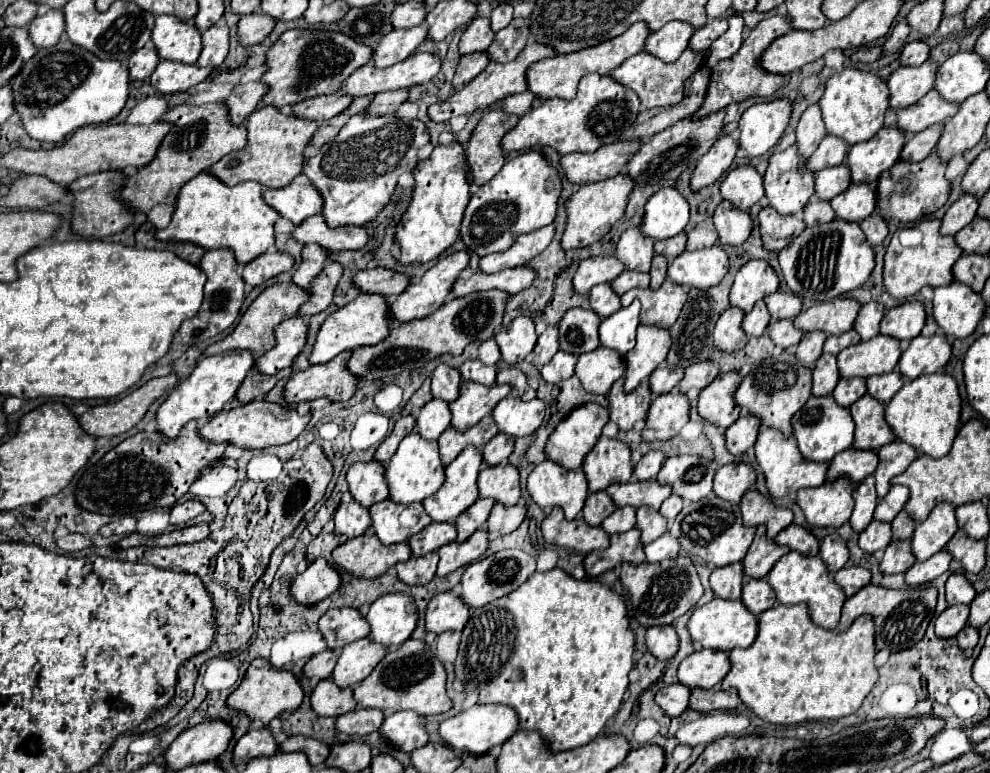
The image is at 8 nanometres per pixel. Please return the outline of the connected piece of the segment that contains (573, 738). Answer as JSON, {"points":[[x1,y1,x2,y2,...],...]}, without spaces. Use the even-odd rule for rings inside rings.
{"points":[[554,567,552,571,546,573,532,573,526,583,512,591,510,595,496,599,480,609,472,609,470,621,462,631,462,643,460,643,460,651,458,651,458,659,456,663,462,667,464,673,464,691,470,695,478,695,478,703,504,703,510,705,512,709,516,709,518,717,520,717,520,727,526,731,540,731,542,737,550,743,552,751,568,751,568,749,576,749,582,747,586,743,590,743,594,737,598,737,602,733,602,729,606,727,606,721,618,711,620,703,622,703,622,695,628,687,628,673,634,667,634,643,636,643,636,635,630,629,628,623,628,609,626,609,626,601,622,595,614,593,606,583,600,583,596,579,582,579,576,581,572,575,568,575,566,571]]}

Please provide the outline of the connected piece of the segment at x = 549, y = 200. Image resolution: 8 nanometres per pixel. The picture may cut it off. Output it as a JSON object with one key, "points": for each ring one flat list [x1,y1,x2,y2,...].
{"points":[[526,151,510,157,500,173,496,173,488,185,476,187,470,197,460,225,460,239,466,245,466,251,476,253,478,257,498,253,512,247,516,237,550,225,556,217,560,187,560,177,544,155]]}

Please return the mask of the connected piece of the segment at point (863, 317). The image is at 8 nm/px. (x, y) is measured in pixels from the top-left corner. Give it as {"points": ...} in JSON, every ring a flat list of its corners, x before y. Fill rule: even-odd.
{"points":[[870,301,870,303,862,305,858,319,854,323,854,329,860,333,862,341,868,341,868,339,872,339,874,335,880,333,880,319,884,317,884,311,886,311,884,303]]}

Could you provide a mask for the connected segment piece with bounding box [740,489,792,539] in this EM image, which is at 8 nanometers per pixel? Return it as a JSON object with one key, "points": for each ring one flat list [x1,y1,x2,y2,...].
{"points":[[750,489,740,501,744,525,766,525,768,539,774,539,782,529,792,523,792,511,774,505,768,497]]}

